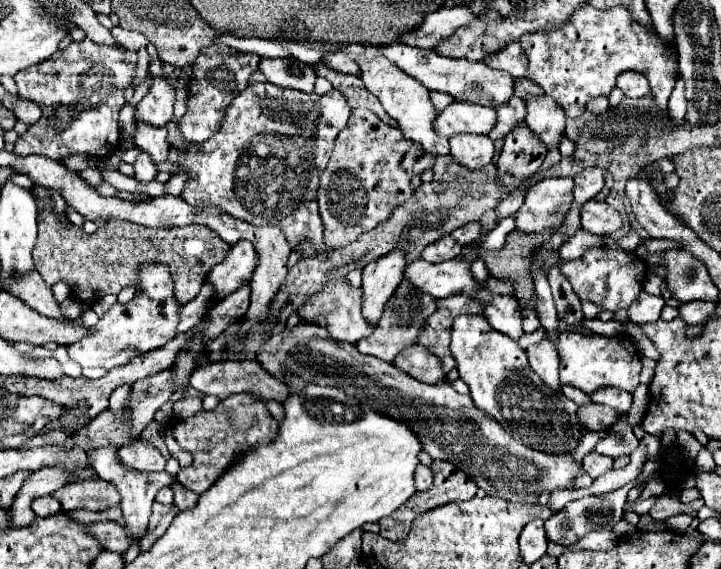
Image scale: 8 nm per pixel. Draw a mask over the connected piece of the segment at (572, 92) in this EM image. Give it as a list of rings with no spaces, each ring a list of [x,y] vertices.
[[[590,4],[578,8],[570,22],[562,28],[548,28],[524,34],[520,40],[528,54],[530,80],[540,84],[548,96],[556,100],[568,118],[578,118],[586,110],[586,102],[598,96],[610,96],[618,74],[624,70],[642,72],[650,82],[650,96],[656,102],[656,120],[664,120],[668,112],[668,98],[676,84],[678,60],[666,54],[664,40],[634,22],[626,8],[596,10]]]

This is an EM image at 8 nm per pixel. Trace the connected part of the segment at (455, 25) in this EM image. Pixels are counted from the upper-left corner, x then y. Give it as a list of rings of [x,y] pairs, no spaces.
[[[452,6],[452,8],[440,8],[432,14],[424,16],[424,22],[414,32],[406,32],[400,36],[400,40],[408,46],[418,46],[426,50],[434,50],[442,40],[450,38],[458,28],[468,26],[476,14],[466,6]]]

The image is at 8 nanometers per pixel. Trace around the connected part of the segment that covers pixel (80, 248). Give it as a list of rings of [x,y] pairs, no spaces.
[[[40,186],[40,188],[34,190],[34,194],[36,194],[36,204],[42,208],[38,212],[40,234],[38,234],[34,252],[32,252],[36,270],[40,272],[40,276],[44,278],[44,282],[48,286],[64,280],[72,290],[78,290],[78,292],[72,292],[78,300],[94,300],[94,298],[100,298],[100,296],[106,296],[106,294],[118,294],[126,286],[136,286],[134,282],[136,282],[138,266],[142,262],[148,262],[148,260],[160,260],[160,262],[166,262],[170,266],[172,280],[176,284],[176,300],[180,304],[188,304],[200,292],[208,272],[218,262],[222,262],[226,258],[228,250],[230,250],[230,244],[226,244],[214,230],[200,226],[200,224],[190,224],[190,226],[184,226],[184,228],[146,228],[146,226],[140,226],[140,224],[124,222],[124,220],[108,220],[106,226],[100,226],[96,230],[96,234],[88,236],[80,226],[68,228],[58,220],[58,216],[52,210],[54,204],[52,204],[50,192],[46,188]]]

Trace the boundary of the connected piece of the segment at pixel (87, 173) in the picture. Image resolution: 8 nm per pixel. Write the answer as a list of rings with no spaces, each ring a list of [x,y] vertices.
[[[88,168],[88,170],[84,170],[84,172],[80,172],[80,178],[82,180],[86,180],[90,186],[100,186],[102,182],[104,182],[104,178],[102,178],[102,172],[98,170],[98,168]]]

